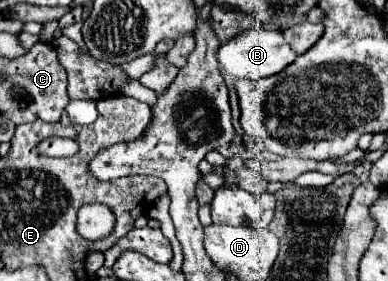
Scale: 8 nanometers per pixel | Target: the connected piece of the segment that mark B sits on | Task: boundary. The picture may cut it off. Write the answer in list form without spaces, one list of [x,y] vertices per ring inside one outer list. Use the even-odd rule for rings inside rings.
[[[251,29],[235,39],[227,41],[225,45],[219,47],[219,65],[225,73],[237,77],[237,79],[265,79],[271,75],[281,73],[289,63],[297,59],[295,51],[285,43],[283,35],[277,31],[261,31],[261,29]]]

